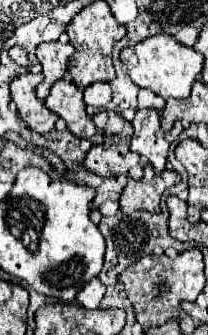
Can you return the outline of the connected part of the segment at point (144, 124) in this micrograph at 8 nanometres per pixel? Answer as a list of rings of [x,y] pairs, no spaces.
[[[138,109],[132,125],[134,125],[134,135],[132,135],[130,149],[134,153],[146,157],[154,165],[154,171],[160,175],[166,165],[168,147],[180,135],[182,123],[176,121],[170,131],[162,131],[160,129],[160,111]]]

